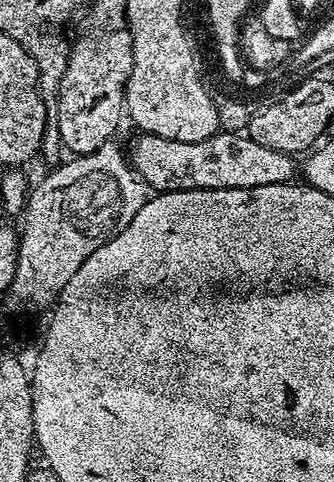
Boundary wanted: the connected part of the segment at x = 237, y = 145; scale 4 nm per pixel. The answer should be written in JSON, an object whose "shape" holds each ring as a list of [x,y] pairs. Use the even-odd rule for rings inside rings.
{"shape":[[[221,130],[206,141],[170,141],[157,135],[135,136],[136,144],[130,147],[130,162],[140,178],[153,192],[205,191],[206,189],[250,189],[258,185],[293,182],[298,171],[297,160],[291,155],[266,149],[247,134],[232,134]]]}

